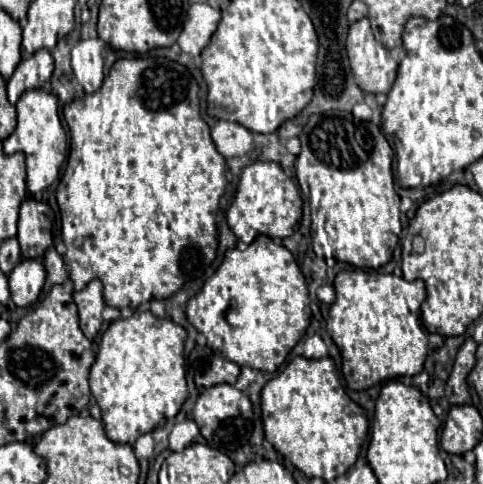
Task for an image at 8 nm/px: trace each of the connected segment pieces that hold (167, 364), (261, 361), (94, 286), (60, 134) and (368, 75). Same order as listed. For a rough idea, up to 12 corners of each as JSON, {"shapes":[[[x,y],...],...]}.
{"shapes":[[[152,312],[102,334],[90,390],[134,444],[188,398],[186,330]],[[268,236],[228,250],[186,304],[212,350],[274,372],[310,322]],[[100,280],[74,292],[80,330],[88,340],[100,332],[104,308]],[[26,90],[4,152],[24,152],[28,194],[58,178],[66,132],[58,96]],[[368,18],[350,24],[346,52],[364,92],[386,94],[398,62]]]}

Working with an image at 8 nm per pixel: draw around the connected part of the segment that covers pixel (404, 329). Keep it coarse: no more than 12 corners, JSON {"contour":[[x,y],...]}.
{"contour":[[342,270],[326,330],[352,390],[422,372],[422,280]]}

